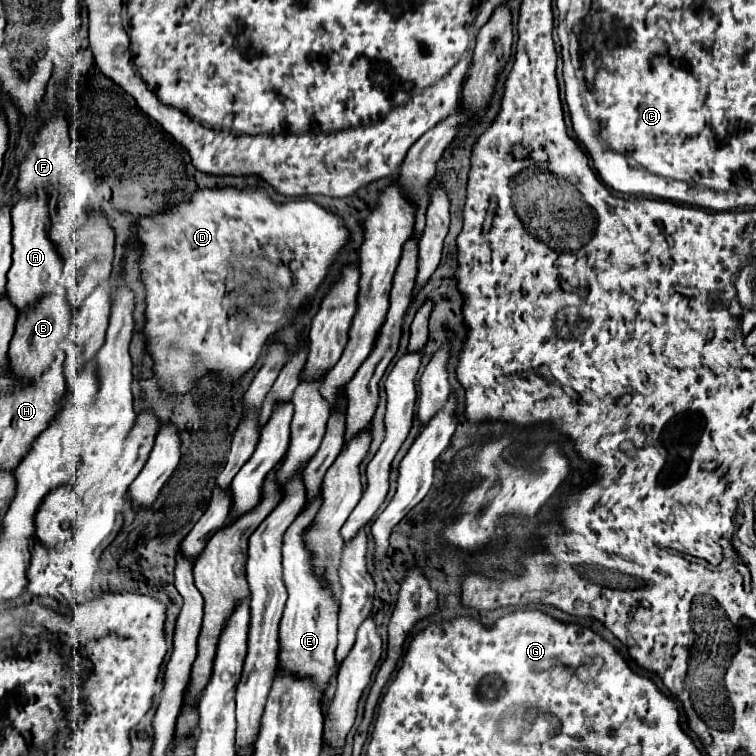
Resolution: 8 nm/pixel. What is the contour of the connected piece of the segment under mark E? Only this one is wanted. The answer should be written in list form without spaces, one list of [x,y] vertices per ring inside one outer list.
[[[322,493],[316,495],[310,505],[302,511],[302,515],[290,525],[286,531],[284,547],[282,547],[282,567],[284,567],[284,583],[288,589],[286,609],[280,621],[280,643],[282,643],[282,665],[288,673],[298,673],[304,677],[312,677],[322,689],[330,675],[334,673],[334,647],[336,647],[336,625],[340,603],[322,573],[314,567],[314,555],[306,547],[306,531],[314,523],[322,507]]]

